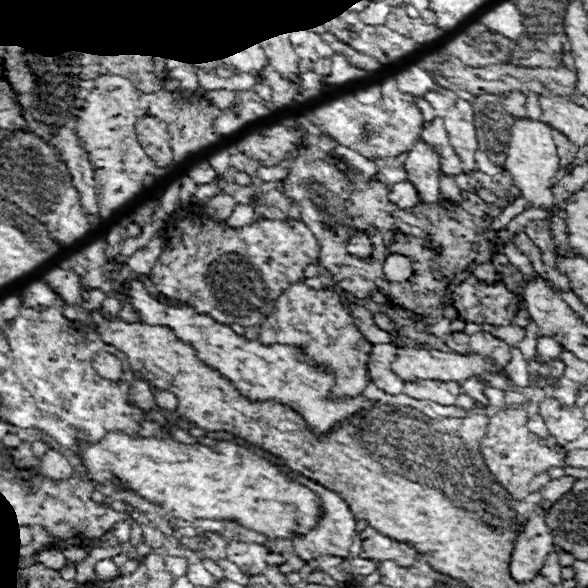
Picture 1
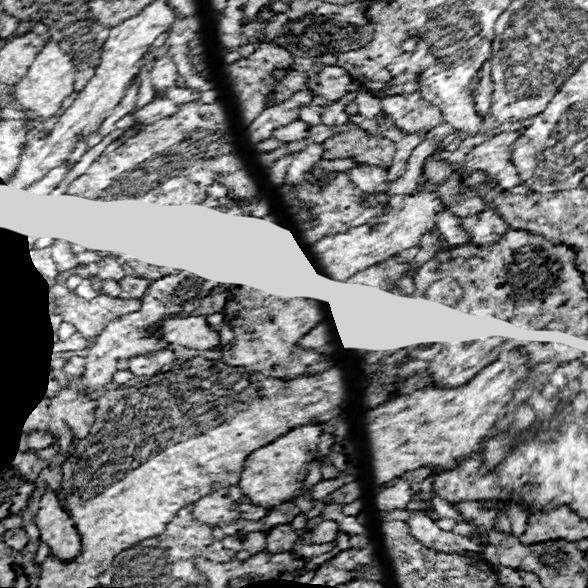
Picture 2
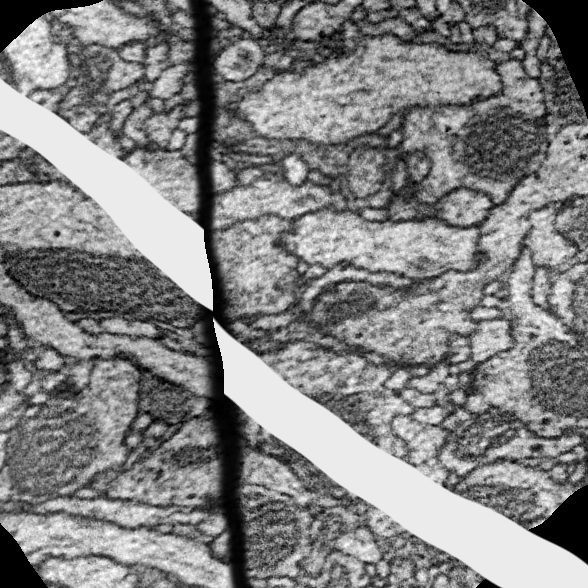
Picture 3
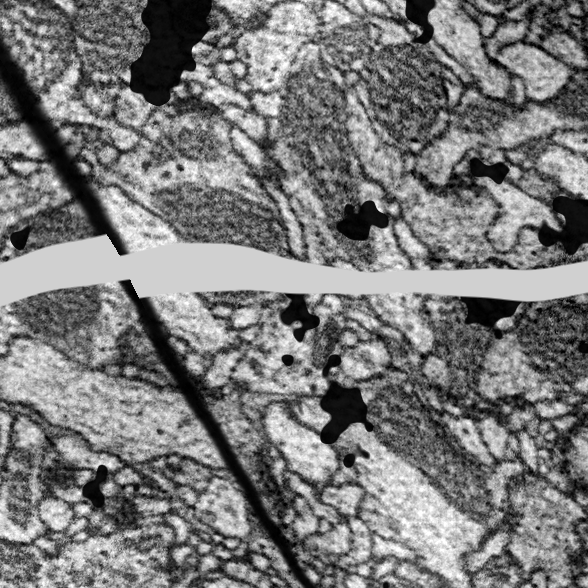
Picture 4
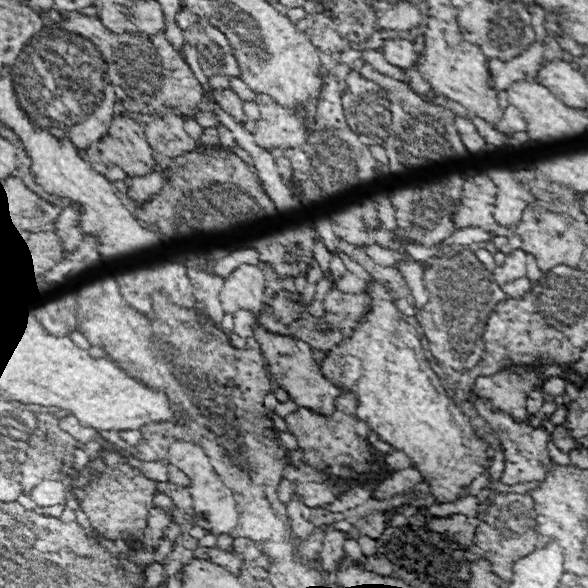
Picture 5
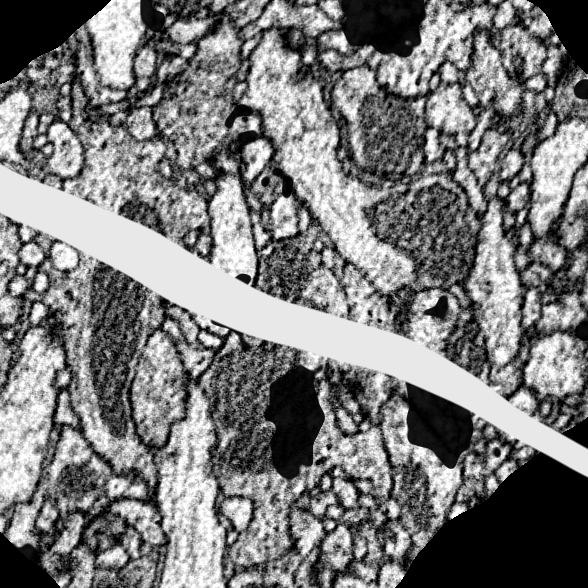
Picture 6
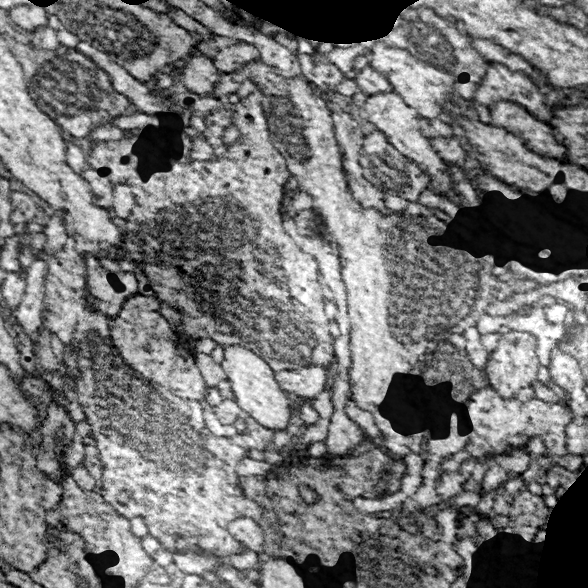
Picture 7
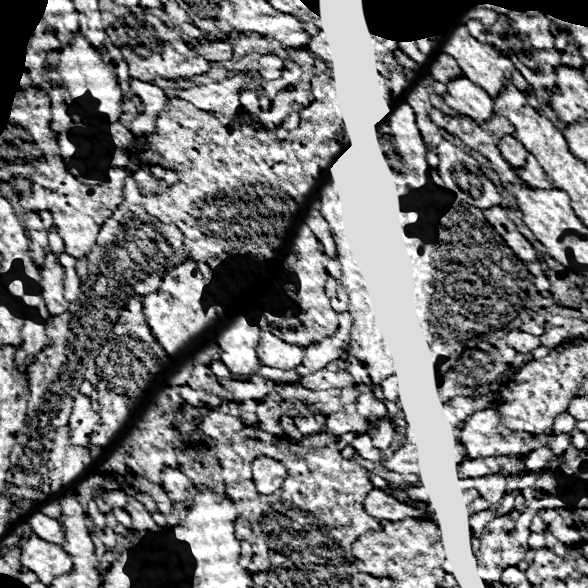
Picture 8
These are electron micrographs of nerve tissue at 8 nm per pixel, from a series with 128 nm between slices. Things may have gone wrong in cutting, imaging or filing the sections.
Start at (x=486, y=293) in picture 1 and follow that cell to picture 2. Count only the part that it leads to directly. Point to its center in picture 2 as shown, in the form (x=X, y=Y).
(x=108, y=270)

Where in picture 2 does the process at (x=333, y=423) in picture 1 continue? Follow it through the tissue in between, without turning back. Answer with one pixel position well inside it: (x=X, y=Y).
(x=334, y=259)

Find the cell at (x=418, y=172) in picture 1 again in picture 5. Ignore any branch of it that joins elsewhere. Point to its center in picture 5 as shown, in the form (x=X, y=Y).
(x=475, y=142)

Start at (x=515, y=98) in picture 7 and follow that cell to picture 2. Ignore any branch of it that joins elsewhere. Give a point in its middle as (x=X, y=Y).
(x=10, y=64)

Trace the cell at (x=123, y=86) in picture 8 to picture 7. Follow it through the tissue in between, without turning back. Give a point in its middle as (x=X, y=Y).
(x=76, y=158)

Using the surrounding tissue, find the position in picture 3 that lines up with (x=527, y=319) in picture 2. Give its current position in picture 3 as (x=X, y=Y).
(x=473, y=112)

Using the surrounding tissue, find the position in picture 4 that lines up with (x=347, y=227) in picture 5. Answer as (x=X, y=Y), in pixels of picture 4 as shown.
(x=342, y=256)

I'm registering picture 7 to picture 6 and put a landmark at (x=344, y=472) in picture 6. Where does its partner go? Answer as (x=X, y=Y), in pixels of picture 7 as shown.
(x=233, y=156)

